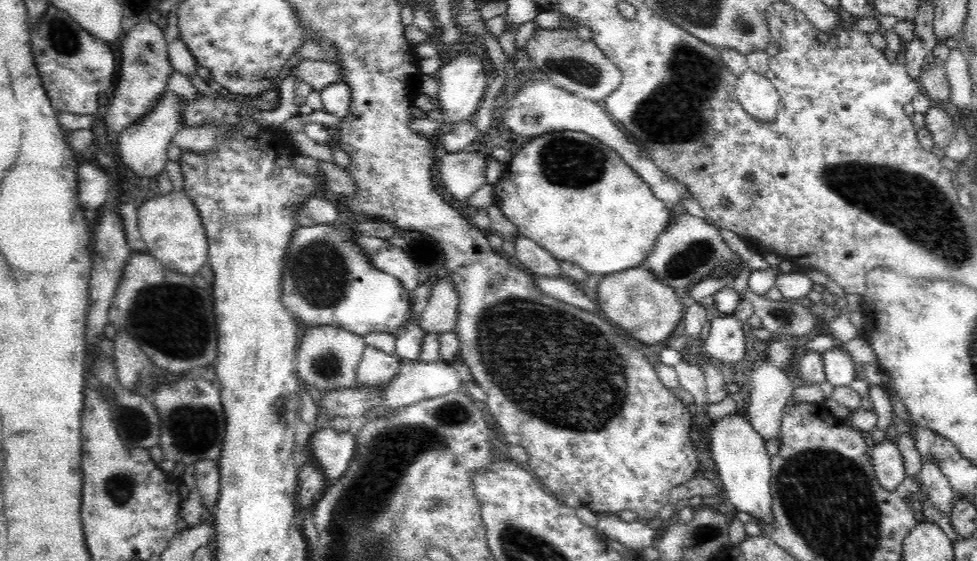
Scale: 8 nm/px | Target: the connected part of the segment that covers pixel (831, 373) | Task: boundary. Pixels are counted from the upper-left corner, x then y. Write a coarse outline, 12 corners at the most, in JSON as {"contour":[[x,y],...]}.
{"contour":[[840,345],[822,354],[825,379],[851,386],[860,376]]}

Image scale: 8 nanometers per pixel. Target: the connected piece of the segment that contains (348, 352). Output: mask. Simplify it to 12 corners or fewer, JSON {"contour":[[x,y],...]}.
{"contour":[[308,327],[295,376],[318,392],[356,386],[364,338]]}

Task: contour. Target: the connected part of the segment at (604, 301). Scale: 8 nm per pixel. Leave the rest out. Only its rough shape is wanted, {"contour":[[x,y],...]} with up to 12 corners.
{"contour":[[643,265],[604,276],[604,316],[646,346],[683,318],[674,289]]}

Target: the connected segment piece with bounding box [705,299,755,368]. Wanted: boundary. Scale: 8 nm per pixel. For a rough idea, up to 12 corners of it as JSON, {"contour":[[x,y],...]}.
{"contour":[[754,304],[711,320],[705,352],[739,368],[746,354]]}

